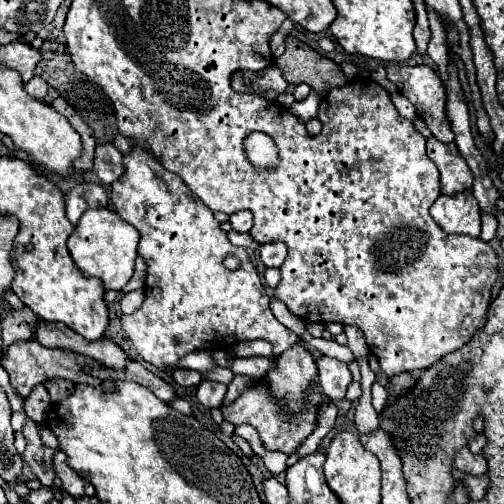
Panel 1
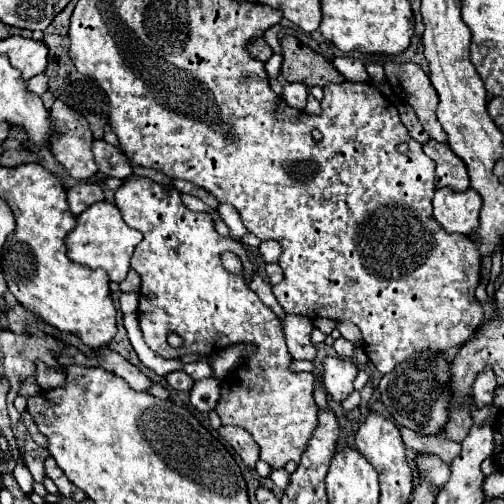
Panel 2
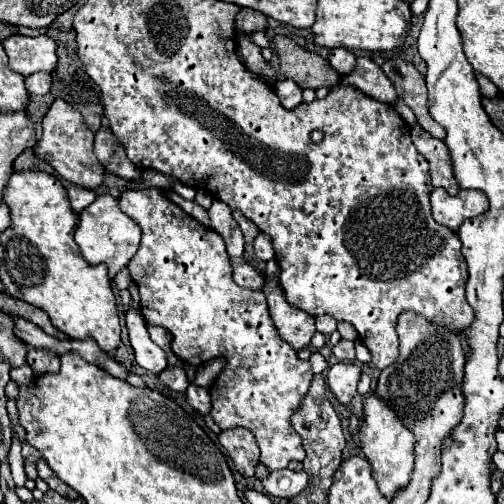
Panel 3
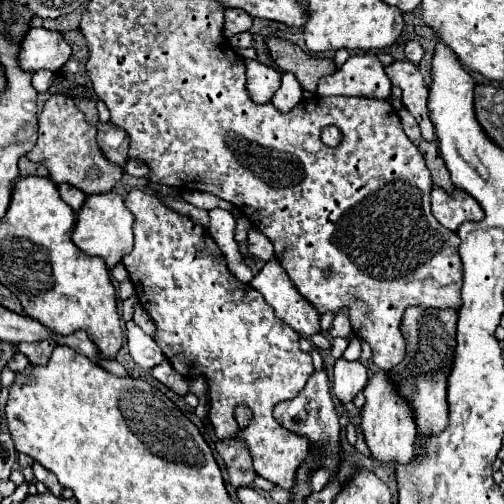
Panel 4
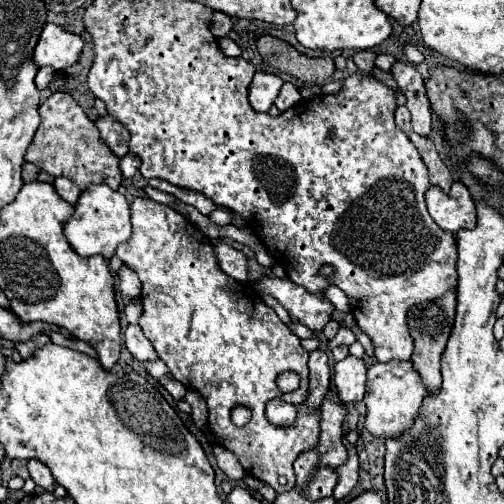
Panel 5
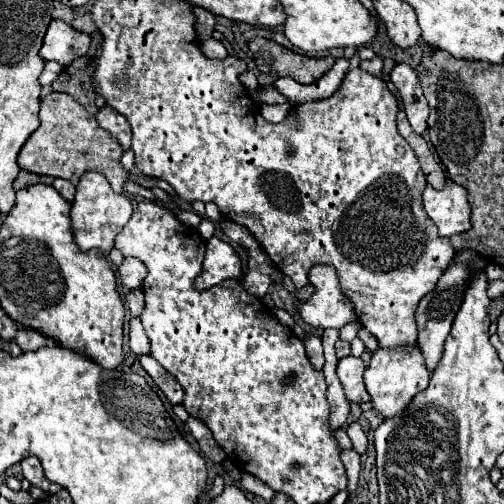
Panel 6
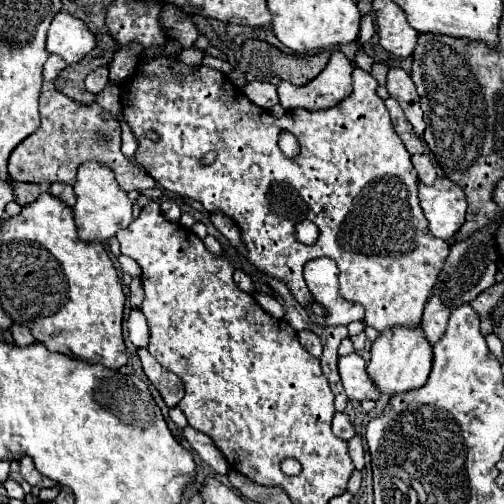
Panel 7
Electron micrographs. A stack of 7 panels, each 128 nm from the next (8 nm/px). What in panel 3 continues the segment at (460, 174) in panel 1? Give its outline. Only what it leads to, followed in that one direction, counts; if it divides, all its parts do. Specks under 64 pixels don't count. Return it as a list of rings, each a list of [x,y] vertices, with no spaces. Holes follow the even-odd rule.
[[[420,124],[410,126],[410,138],[412,138],[414,146],[418,148],[418,152],[430,164],[432,184],[436,188],[444,188],[446,192],[456,196],[456,192],[460,188],[458,188],[458,182],[456,182],[454,172],[452,172],[452,164],[450,164],[450,156],[448,156],[446,144],[442,140],[436,140],[436,138],[428,136],[428,132],[422,132]]]

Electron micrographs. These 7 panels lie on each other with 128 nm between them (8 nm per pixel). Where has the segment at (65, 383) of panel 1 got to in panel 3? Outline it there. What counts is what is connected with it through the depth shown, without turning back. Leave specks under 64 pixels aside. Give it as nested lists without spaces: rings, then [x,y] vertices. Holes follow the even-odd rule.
[[[28,346],[28,356],[26,356],[30,368],[34,374],[46,374],[46,372],[58,372],[60,368],[60,358],[52,350],[38,350]]]

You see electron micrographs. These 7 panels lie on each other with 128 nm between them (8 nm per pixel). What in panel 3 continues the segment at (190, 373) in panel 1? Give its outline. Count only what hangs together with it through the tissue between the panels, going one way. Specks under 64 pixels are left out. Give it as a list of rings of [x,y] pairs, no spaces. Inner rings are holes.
[[[168,366],[166,370],[162,370],[158,374],[158,378],[164,386],[168,386],[170,390],[176,390],[176,392],[186,392],[186,388],[190,384],[184,366]]]

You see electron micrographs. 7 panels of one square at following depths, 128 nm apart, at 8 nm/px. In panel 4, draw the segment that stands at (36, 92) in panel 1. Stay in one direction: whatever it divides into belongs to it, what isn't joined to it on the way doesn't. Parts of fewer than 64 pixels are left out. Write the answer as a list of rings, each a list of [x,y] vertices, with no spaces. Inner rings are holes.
[[[40,70],[32,78],[32,86],[36,88],[36,92],[46,92],[50,88],[52,80],[54,80],[54,74],[50,70]]]

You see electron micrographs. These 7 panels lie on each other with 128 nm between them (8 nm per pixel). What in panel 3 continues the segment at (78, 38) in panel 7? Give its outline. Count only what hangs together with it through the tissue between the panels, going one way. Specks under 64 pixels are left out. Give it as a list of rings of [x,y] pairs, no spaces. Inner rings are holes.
[[[14,34],[10,38],[4,40],[4,50],[10,58],[10,68],[22,76],[30,76],[34,72],[52,72],[56,68],[58,56],[56,56],[56,42],[48,36],[22,36],[22,34]]]

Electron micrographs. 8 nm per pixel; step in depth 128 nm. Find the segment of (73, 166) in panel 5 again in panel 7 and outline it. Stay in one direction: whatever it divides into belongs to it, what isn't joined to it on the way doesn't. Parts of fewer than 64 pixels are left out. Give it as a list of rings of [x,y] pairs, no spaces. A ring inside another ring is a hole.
[[[48,90],[40,94],[40,118],[40,128],[26,140],[22,140],[10,154],[8,174],[14,182],[74,184],[76,168],[88,160],[96,160],[114,170],[118,184],[126,192],[156,186],[156,182],[144,170],[140,170],[140,166],[132,164],[132,160],[120,152],[120,124],[112,120],[112,116],[108,116],[108,112],[100,108],[100,104],[92,102],[86,106],[70,100],[58,90]]]

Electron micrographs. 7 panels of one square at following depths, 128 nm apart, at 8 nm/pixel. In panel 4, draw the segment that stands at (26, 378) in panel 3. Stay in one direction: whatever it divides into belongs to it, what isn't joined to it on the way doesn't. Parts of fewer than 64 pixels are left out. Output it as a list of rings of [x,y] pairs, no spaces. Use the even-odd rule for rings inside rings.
[[[14,352],[14,356],[8,360],[8,368],[14,370],[14,372],[24,370],[26,366],[30,366],[30,362],[28,362],[28,358],[22,352]]]

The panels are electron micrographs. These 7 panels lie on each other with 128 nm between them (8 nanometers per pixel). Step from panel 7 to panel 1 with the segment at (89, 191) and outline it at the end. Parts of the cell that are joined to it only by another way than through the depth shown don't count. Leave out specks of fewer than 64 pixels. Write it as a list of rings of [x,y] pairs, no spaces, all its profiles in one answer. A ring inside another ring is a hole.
[[[88,210],[76,224],[74,232],[68,238],[68,250],[76,266],[86,276],[96,276],[104,282],[106,290],[122,290],[122,286],[130,280],[134,272],[136,248],[138,248],[138,232],[128,226],[114,210]]]

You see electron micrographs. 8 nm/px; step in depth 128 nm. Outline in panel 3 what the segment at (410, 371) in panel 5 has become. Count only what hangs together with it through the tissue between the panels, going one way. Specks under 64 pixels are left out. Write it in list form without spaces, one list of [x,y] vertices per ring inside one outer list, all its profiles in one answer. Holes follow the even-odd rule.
[[[372,394],[364,400],[364,416],[360,422],[360,444],[362,450],[368,458],[368,462],[372,464],[374,470],[374,478],[378,482],[378,488],[384,496],[392,496],[396,490],[400,490],[402,486],[408,484],[412,468],[414,468],[414,442],[416,438],[412,436],[412,432],[408,428],[404,428],[402,420],[392,412],[392,408],[388,408],[388,404],[384,404],[380,400],[380,396]]]

